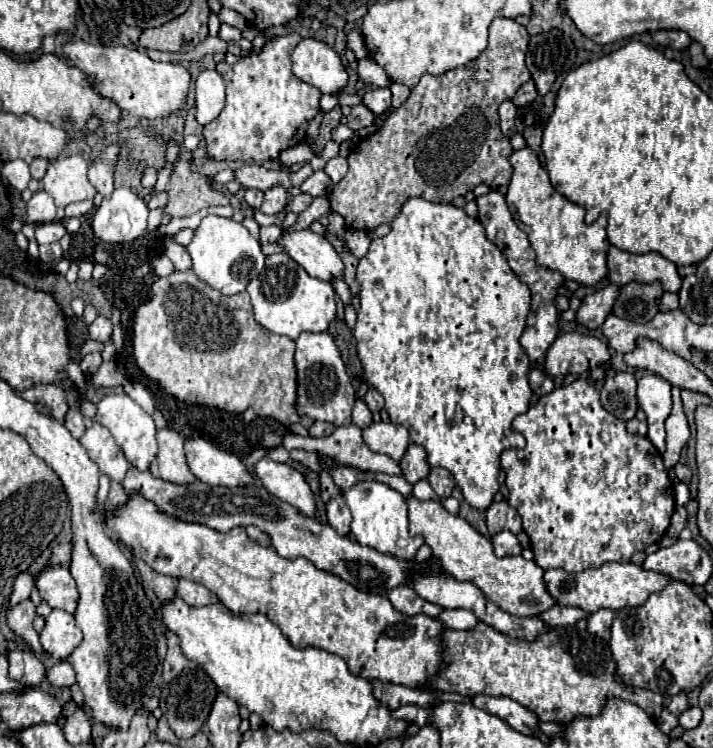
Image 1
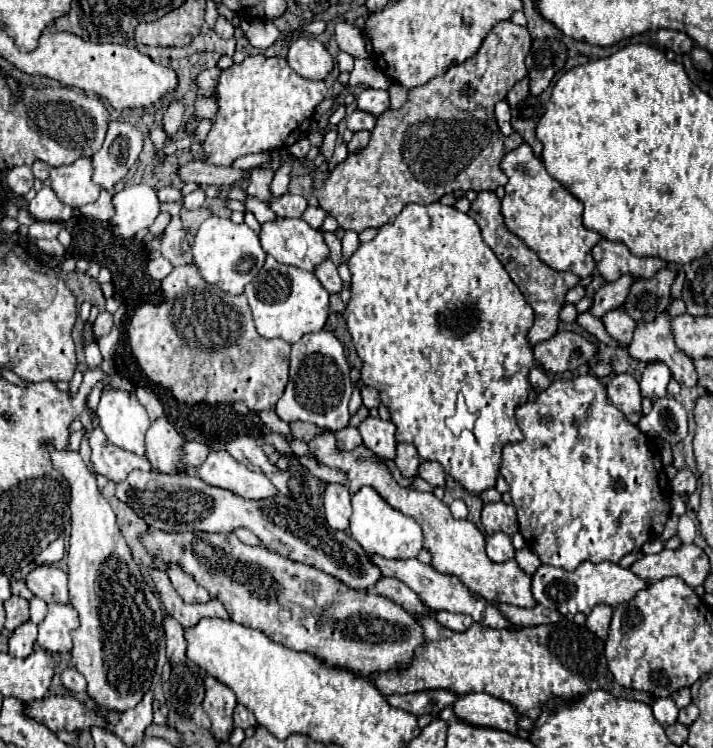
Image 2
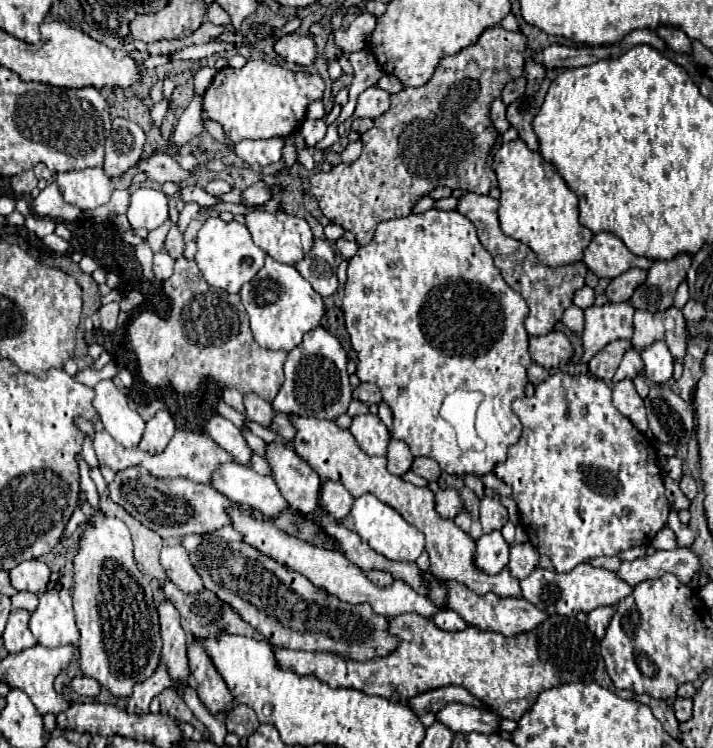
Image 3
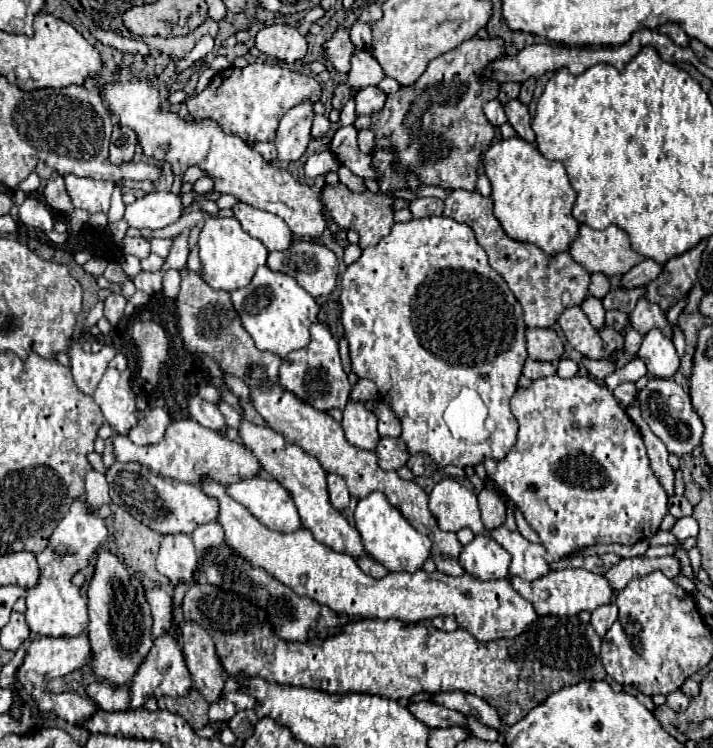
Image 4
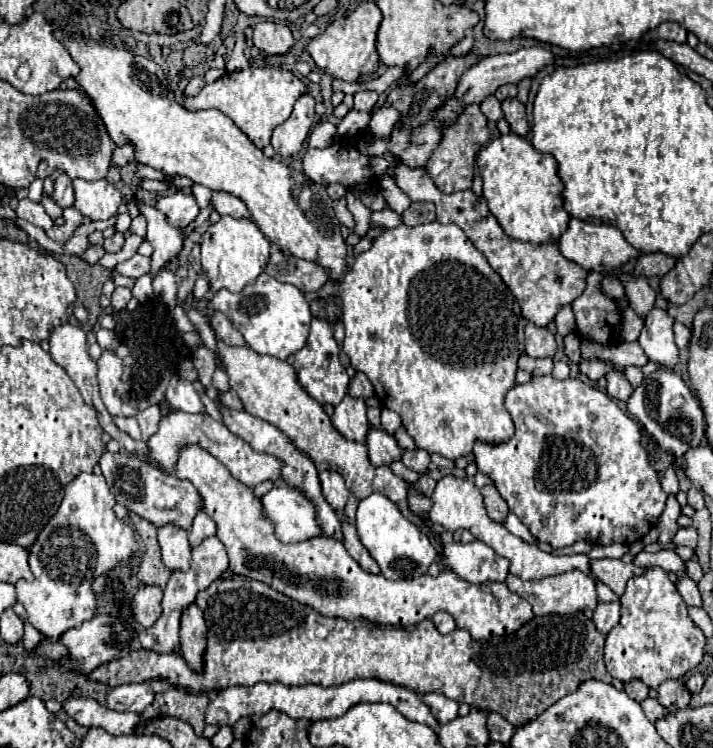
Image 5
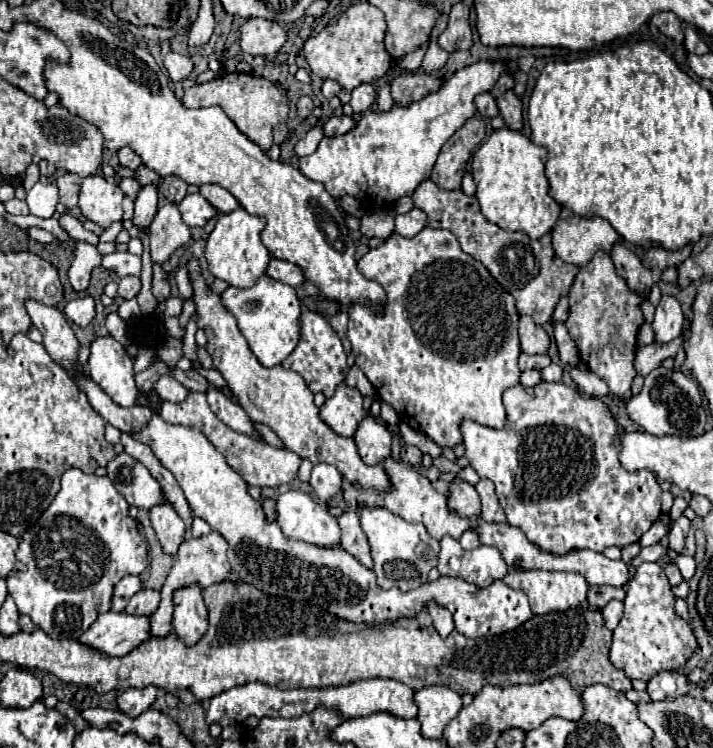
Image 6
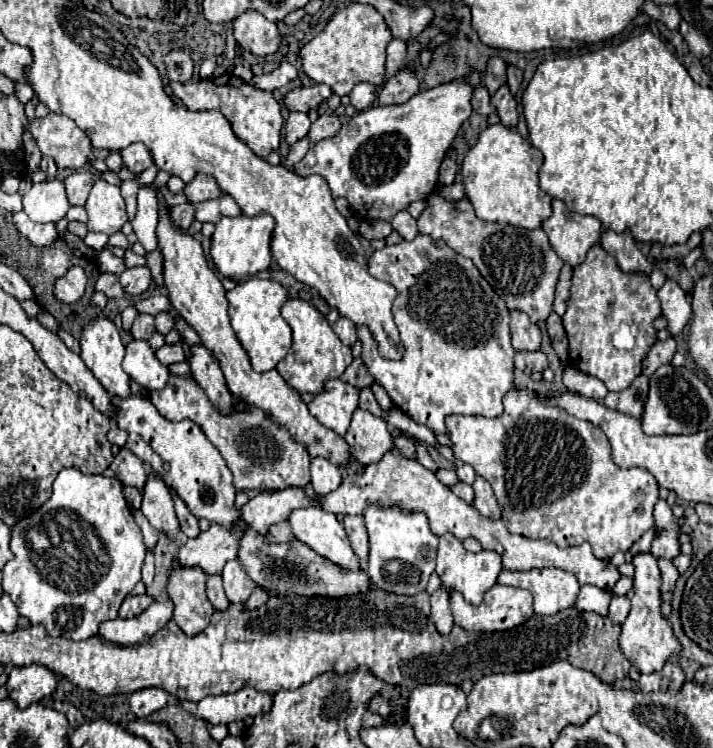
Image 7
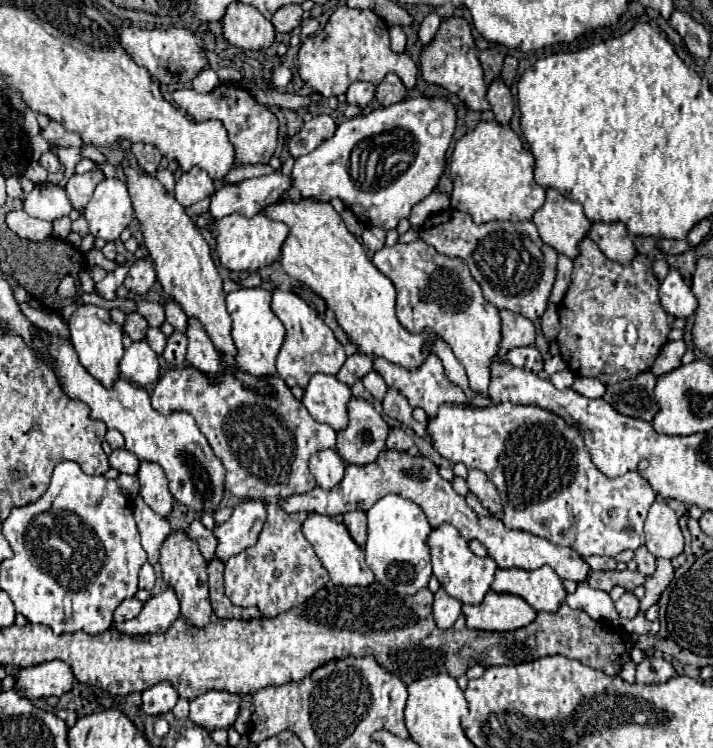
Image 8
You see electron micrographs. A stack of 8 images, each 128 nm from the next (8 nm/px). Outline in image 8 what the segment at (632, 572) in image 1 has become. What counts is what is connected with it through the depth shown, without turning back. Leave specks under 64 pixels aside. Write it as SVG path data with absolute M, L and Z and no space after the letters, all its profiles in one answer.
M548 566L530 572L520 568L498 568L492 590L522 596L536 612L556 612L568 594L562 578Z

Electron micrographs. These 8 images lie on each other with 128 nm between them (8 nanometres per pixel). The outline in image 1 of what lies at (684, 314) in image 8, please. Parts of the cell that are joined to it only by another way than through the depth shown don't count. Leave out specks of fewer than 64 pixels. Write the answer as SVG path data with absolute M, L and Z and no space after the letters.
M656 374L638 380L638 406L648 416L648 440L658 448L660 454L664 454L666 450L664 420L672 410L670 388L670 382Z

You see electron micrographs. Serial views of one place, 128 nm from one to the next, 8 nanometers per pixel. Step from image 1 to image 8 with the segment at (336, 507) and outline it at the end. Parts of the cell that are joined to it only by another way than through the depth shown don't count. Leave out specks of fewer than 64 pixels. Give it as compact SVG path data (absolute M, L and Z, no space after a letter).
M320 450L310 458L310 472L314 474L320 488L332 490L344 476L344 462L336 450Z

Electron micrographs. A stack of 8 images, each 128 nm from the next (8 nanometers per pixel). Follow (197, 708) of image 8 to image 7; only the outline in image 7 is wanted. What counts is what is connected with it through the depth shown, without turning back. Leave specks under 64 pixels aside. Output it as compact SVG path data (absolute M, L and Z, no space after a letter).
M246 686L234 694L206 696L198 702L196 716L208 720L210 724L230 724L236 720L244 720L246 716L258 716L270 712L272 694L260 692L252 686Z

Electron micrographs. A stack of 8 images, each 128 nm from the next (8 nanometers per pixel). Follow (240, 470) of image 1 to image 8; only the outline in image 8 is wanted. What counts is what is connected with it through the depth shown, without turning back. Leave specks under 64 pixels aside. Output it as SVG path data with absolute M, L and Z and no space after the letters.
M308 514L304 524L302 524L302 532L306 536L306 540L312 544L316 556L320 558L322 566L328 570L330 580L336 586L368 586L374 582L374 574L370 572L366 558L364 558L364 550L352 540L352 536L348 534L346 526L336 522L330 516L322 516L322 514Z

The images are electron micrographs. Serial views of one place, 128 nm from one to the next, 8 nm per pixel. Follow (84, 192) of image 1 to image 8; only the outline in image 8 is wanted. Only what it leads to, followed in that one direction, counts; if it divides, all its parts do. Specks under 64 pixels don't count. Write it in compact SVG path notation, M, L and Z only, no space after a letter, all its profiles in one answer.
M118 178L102 180L84 208L84 218L88 220L90 234L104 240L116 240L134 218L126 184Z

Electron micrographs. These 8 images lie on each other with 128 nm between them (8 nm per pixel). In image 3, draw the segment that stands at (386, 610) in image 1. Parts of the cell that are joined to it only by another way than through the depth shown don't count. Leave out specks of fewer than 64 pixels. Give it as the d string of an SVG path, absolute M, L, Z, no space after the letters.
M214 534L184 536L178 540L178 544L186 548L192 566L196 568L196 572L204 582L204 588L214 592L224 604L232 606L244 622L256 628L274 646L290 650L334 652L342 654L346 660L372 660L376 656L388 656L388 652L394 652L396 644L400 644L400 640L396 640L396 636L388 632L388 620L392 620L390 616L376 616L368 604L352 606L340 602L340 606L326 606L328 594L322 588L316 588L306 576L300 576L300 572L292 572L292 568L272 560L270 556L264 556L250 544L230 542Z

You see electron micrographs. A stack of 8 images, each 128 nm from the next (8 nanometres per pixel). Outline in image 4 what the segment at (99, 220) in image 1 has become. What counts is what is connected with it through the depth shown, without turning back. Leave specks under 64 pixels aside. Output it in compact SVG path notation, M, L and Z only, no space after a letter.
M148 192L136 198L134 204L126 206L126 220L134 228L158 230L174 224L180 218L180 196L172 192Z

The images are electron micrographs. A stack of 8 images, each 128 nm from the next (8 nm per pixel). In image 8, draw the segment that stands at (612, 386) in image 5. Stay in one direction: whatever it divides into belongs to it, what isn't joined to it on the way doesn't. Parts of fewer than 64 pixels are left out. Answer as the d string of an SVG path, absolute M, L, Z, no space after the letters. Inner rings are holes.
M590 238L582 240L580 256L574 260L570 288L566 298L558 304L562 324L558 346L568 368L576 376L598 378L606 386L650 370L654 358L668 340L670 322L674 320L674 316L660 306L658 286L660 282L652 272L652 262L646 256L638 254L630 266L622 266L606 258ZM616 318L626 318L636 326L638 338L632 346L614 344L612 324Z

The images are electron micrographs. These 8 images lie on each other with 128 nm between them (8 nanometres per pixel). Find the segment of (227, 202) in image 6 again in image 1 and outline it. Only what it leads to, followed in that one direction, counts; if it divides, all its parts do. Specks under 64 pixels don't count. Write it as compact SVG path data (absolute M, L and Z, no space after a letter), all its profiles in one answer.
M298 230L282 236L280 244L284 246L284 252L310 276L324 282L332 282L332 276L336 276L336 280L344 280L344 264L324 236L310 230Z

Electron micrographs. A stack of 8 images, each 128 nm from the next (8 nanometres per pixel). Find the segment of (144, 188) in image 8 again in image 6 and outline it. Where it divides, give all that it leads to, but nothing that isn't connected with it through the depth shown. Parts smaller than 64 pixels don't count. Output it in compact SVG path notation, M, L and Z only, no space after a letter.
M198 260L188 262L188 274L194 284L194 302L198 312L198 326L204 328L208 336L208 354L214 360L214 366L224 376L226 384L230 386L232 394L238 398L244 412L258 424L268 426L278 434L278 438L284 442L284 446L292 452L296 452L300 458L308 458L312 464L332 464L338 468L338 472L350 482L358 484L362 488L374 488L376 492L388 492L392 490L392 484L388 480L388 474L384 472L382 464L368 466L362 462L358 448L354 444L354 438L342 438L324 420L320 420L320 410L314 404L314 394L304 384L304 378L298 372L286 370L284 366L272 366L264 368L256 356L252 356L252 350L248 348L248 342L244 340L242 332L236 326L234 316L222 306L220 296L214 294L204 278L200 276Z

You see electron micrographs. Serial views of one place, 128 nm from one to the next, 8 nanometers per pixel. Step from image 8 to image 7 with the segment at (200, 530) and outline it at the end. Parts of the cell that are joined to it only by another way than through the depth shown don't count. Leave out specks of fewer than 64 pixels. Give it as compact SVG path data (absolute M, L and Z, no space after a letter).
M170 488L170 494L172 494L172 500L174 500L174 506L176 506L176 516L180 520L180 528L182 532L188 536L188 538L194 538L200 534L198 530L198 520L194 514L190 514L188 506L184 504L184 500L180 500L180 496Z

